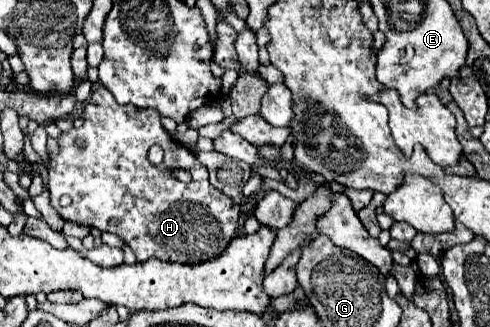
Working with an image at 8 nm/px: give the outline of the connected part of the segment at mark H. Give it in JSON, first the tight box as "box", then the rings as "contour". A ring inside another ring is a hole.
{"box":[50,86,240,264],"contour":[[[98,86],[98,90],[94,90],[86,102],[86,118],[82,126],[64,132],[58,140],[60,152],[50,156],[50,204],[64,220],[120,236],[134,250],[138,262],[144,262],[152,256],[158,260],[180,264],[208,262],[212,258],[218,258],[236,236],[240,224],[240,208],[208,182],[208,168],[202,166],[186,146],[174,142],[160,120],[162,116],[156,114],[156,110],[120,106],[104,86]],[[76,140],[82,140],[84,146],[78,148]],[[152,144],[160,144],[164,148],[164,160],[160,166],[150,164],[146,156],[146,146]],[[170,168],[188,170],[192,174],[192,182],[182,184],[174,180],[172,176],[168,176]],[[62,196],[70,198],[68,206],[62,206]]]}

